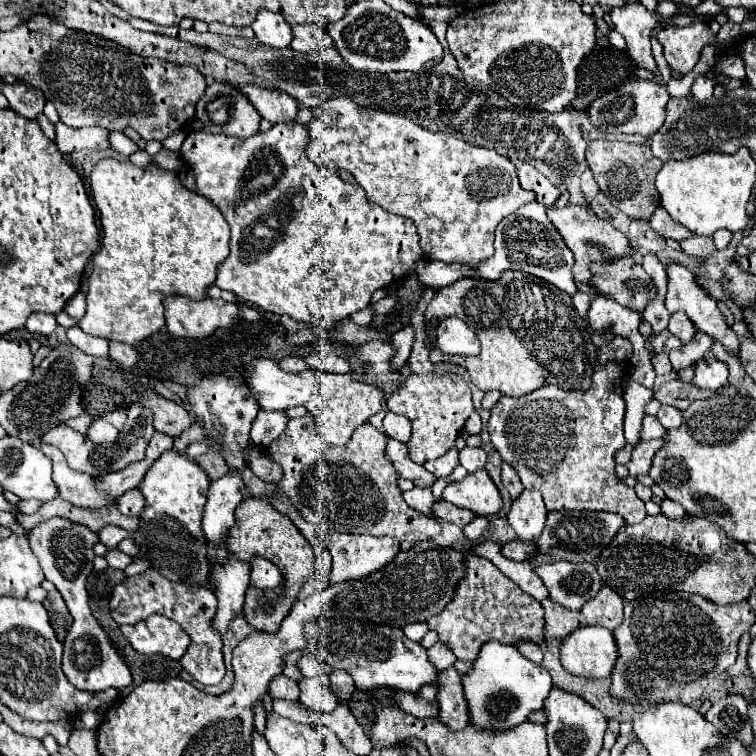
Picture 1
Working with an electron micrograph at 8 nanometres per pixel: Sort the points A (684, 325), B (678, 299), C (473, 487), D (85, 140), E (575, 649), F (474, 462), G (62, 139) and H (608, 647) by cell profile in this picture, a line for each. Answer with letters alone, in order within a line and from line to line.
A
B
C
D G
E H
F

